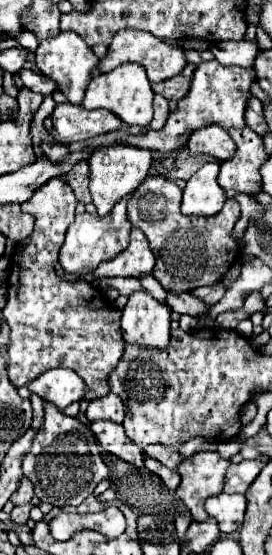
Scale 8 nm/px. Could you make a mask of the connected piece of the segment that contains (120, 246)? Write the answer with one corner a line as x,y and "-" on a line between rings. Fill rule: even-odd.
124,197
124,201
120,201
106,217
90,215
90,213
76,215
76,221
68,227
66,241
60,249
60,265
66,273
86,275
94,271
102,261
114,259
118,253
122,253
128,247
128,235
132,225
128,223
128,217
126,217
126,201
128,197

